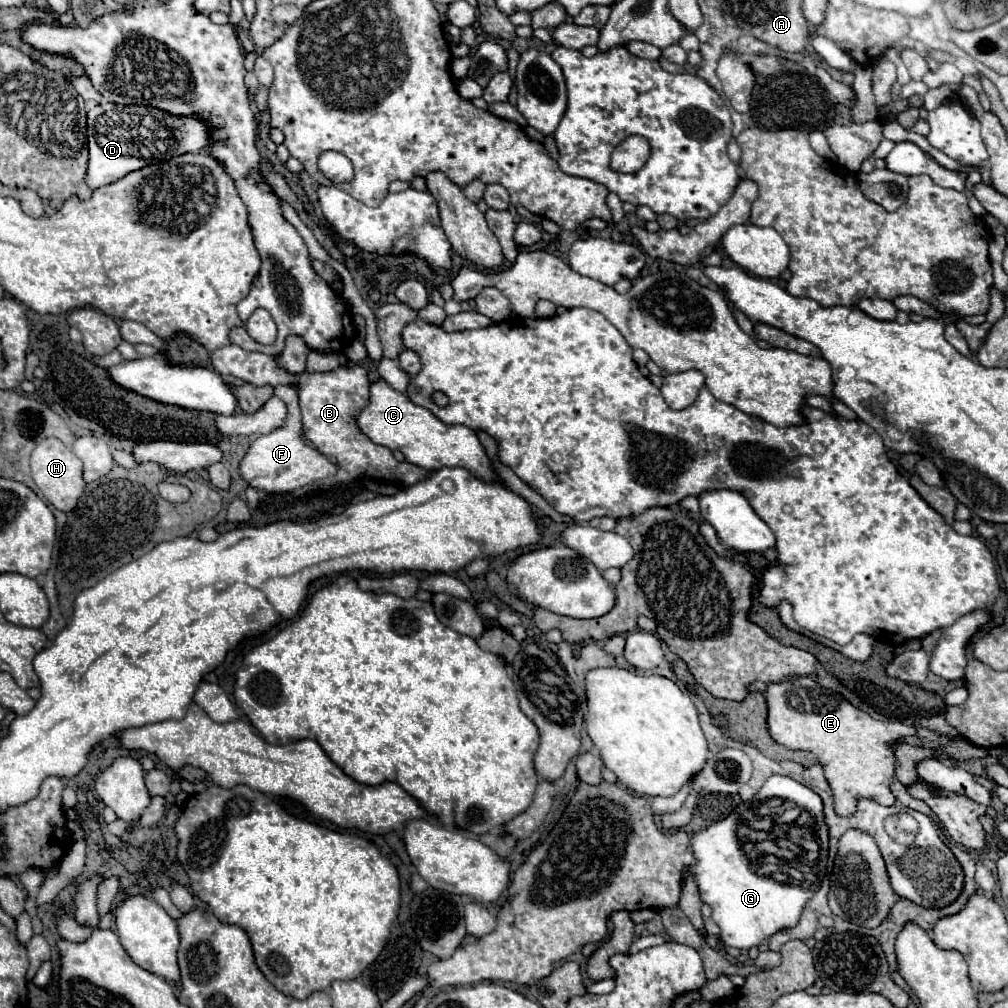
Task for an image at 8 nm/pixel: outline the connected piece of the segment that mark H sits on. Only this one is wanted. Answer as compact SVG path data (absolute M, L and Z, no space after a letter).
M45 438L35 446L35 450L29 456L29 474L33 476L41 498L48 504L53 504L55 508L63 512L71 512L83 494L85 480L83 480L83 464L79 458L71 452L69 446L65 446L59 438Z

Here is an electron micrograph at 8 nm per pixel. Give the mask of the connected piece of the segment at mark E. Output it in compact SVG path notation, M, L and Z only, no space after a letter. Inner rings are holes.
M809 676L769 684L765 698L769 706L767 722L771 738L793 750L809 750L819 758L839 816L851 816L861 798L873 798L883 806L893 806L897 802L889 790L895 778L895 746L905 736L915 734L913 726L875 720L857 706L851 706L841 694L819 686Z

